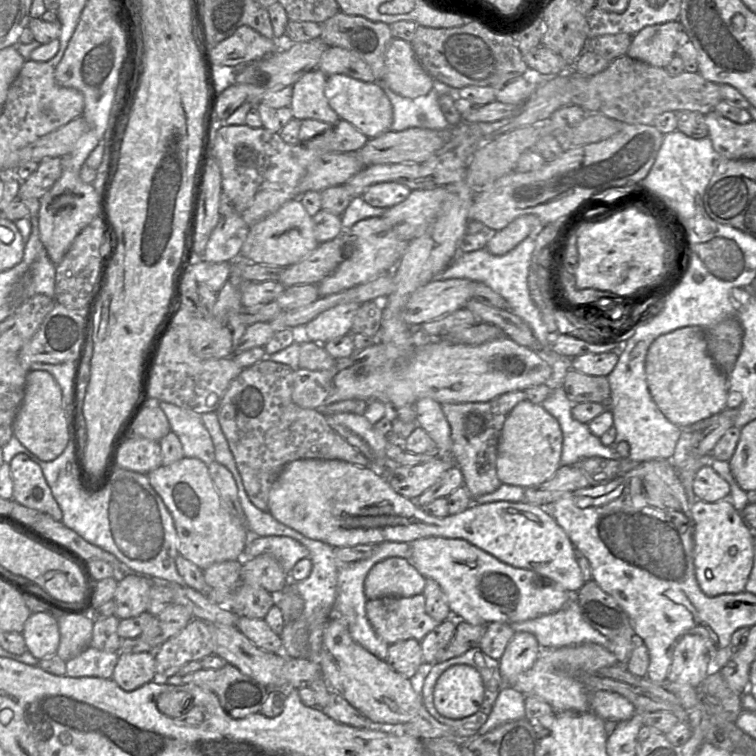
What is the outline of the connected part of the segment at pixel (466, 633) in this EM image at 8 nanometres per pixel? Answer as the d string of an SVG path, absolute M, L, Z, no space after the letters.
M457 620L454 637L441 655L438 655L436 663L444 662L454 657L458 657L468 650L478 647L484 633L486 625L474 625L462 620Z

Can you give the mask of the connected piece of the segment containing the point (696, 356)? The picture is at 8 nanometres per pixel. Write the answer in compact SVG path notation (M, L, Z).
M687 326L659 336L648 349L646 381L651 397L664 416L684 429L727 408L728 378L718 373L702 330Z

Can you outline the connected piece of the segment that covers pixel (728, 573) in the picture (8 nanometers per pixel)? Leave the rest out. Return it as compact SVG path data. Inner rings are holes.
M728 498L715 503L698 500L690 512L694 522L694 569L701 591L708 597L745 591L754 562L752 529Z

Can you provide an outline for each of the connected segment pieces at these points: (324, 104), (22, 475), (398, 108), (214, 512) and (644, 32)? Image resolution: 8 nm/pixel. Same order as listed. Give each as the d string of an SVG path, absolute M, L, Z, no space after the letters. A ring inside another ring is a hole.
M316 68L305 73L293 84L290 109L294 119L313 119L336 125L340 118L330 107L325 94L327 77Z
M23 453L16 454L10 462L13 480L13 500L62 521L63 514L43 475L41 467Z
M385 82L378 83L393 108L393 122L389 131L399 132L408 128L445 130L449 127L449 122L440 108L435 87L425 96L410 99L396 94Z
M183 457L170 465L161 465L147 474L149 483L172 515L179 540L179 555L204 570L214 563L239 560L243 563L244 549L251 535L225 508L210 477L208 465L197 458Z
M679 20L647 26L632 37L626 55L648 65L665 68L676 55L682 31Z

